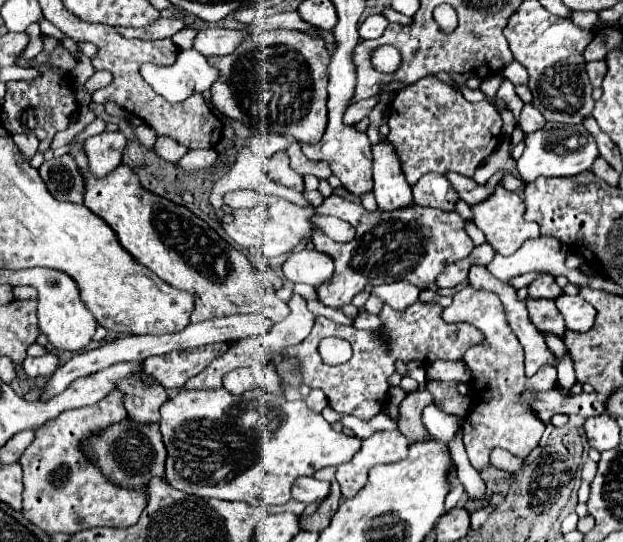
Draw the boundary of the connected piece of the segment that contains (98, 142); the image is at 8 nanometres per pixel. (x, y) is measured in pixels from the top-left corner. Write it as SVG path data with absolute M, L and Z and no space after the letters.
M101 132L89 138L83 144L87 162L89 162L89 170L97 178L107 176L109 170L115 170L121 164L123 148L125 148L125 136L121 132Z

